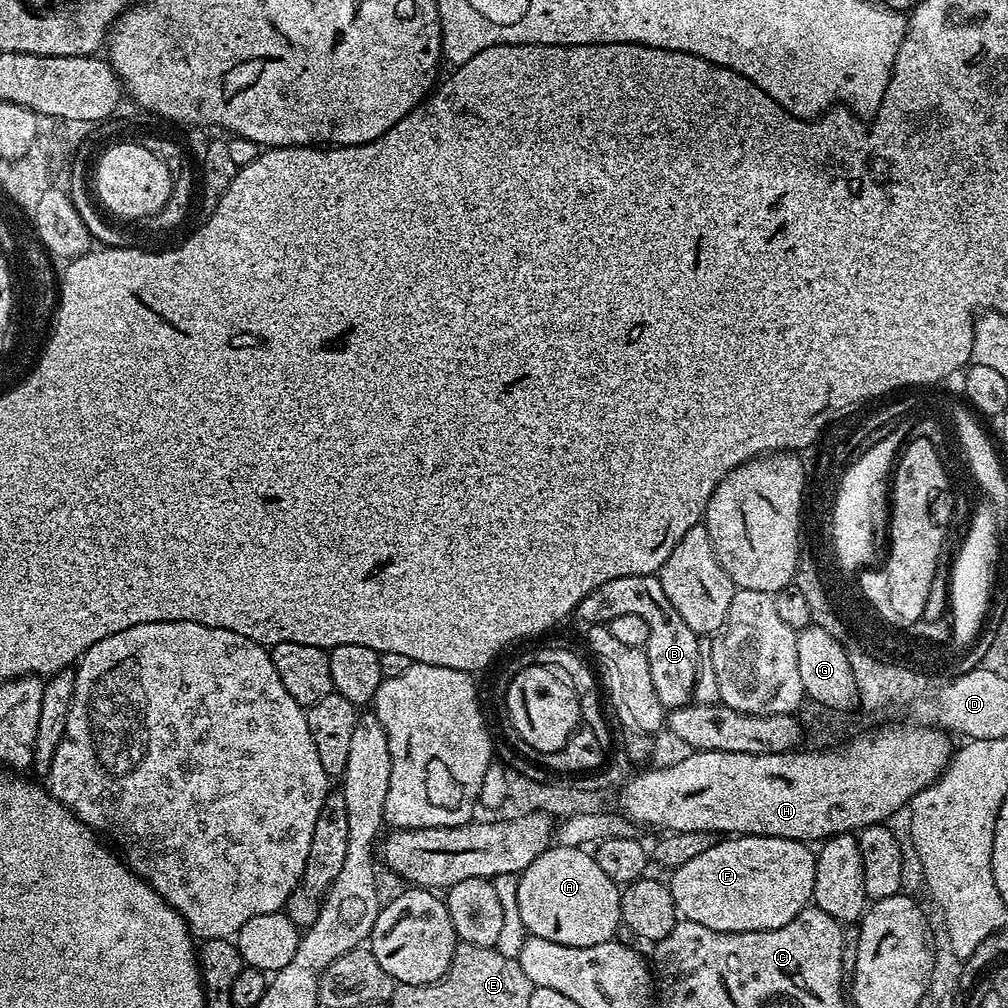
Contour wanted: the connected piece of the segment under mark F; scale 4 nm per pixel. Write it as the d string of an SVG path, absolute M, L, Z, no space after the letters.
M773 836L717 839L710 850L671 873L676 911L685 920L719 932L778 930L809 907L816 881L816 852L808 848L805 841Z

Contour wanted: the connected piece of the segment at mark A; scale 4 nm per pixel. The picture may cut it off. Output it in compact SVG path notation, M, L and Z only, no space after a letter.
M549 846L518 876L518 914L522 918L525 933L561 946L588 947L611 941L615 928L621 922L621 895L621 889L610 878L606 878L606 873L598 866L595 855L583 847Z

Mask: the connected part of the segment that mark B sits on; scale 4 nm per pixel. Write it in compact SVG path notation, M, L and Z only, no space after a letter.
M659 575L627 576L614 578L598 586L576 607L575 615L591 621L592 612L601 612L601 617L611 618L618 614L638 614L646 622L648 637L644 653L650 662L650 678L654 682L654 691L658 693L658 702L666 710L681 708L684 704L693 703L694 682L698 670L698 642L697 636L686 621L674 610L670 598L662 591L662 582Z

